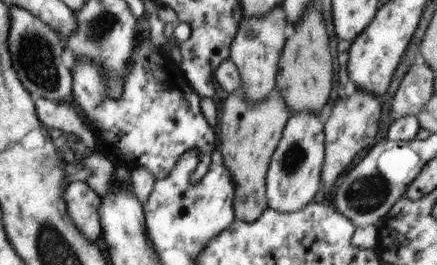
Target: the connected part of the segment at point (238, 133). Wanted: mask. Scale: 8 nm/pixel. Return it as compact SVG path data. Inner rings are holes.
M275 91L269 97L265 97L265 101L255 103L255 105L241 99L239 93L231 93L223 101L219 123L217 123L219 143L215 145L215 149L219 149L223 165L227 167L233 189L235 189L235 195L233 195L235 221L253 223L267 209L265 175L267 175L267 169L271 163L271 155L277 149L277 143L283 135L283 129L285 129L289 117L291 117L291 113L289 113L283 97Z

